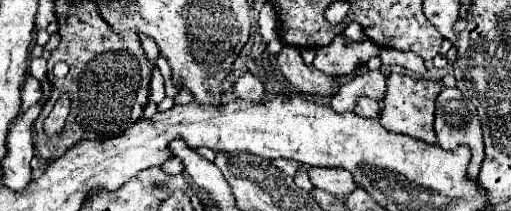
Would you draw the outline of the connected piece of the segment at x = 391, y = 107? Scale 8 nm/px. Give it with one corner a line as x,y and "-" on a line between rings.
390,74
386,80
386,98
384,108
378,116
378,122
396,134
406,134
416,140
424,140
428,144
436,144
434,134
434,102
440,92
440,84
432,80
416,80
400,74

